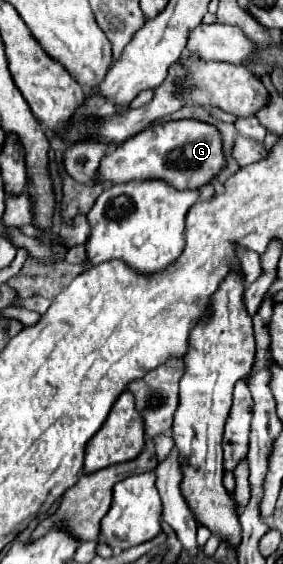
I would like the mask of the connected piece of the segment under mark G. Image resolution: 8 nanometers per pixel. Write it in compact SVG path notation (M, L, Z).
M195 118L155 122L147 130L127 138L119 148L111 150L101 160L99 178L111 184L123 184L133 180L163 180L177 190L199 190L201 186L217 180L225 168L221 132L213 124L205 124Z

